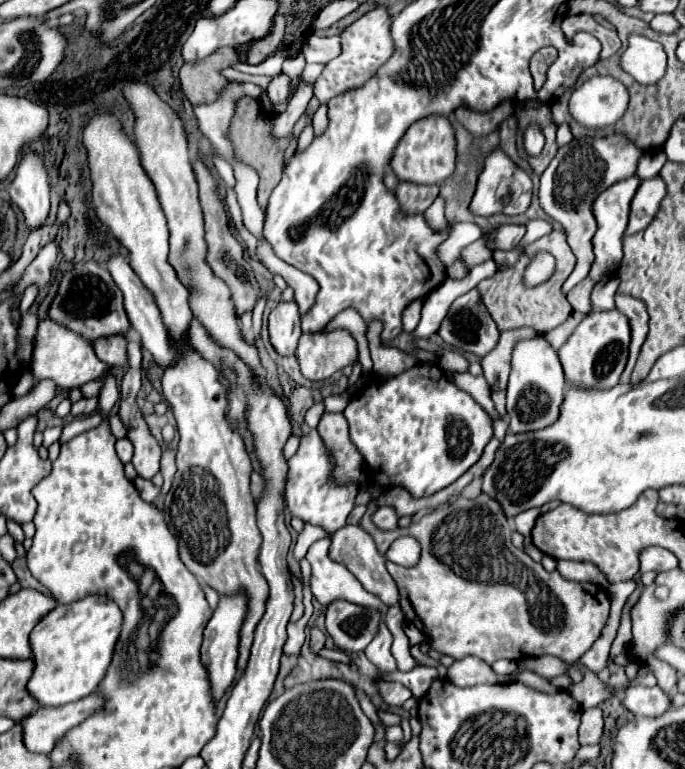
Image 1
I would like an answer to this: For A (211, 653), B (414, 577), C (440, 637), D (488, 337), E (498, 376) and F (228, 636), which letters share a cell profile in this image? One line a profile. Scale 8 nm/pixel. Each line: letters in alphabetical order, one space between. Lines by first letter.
A F
B C
D
E

